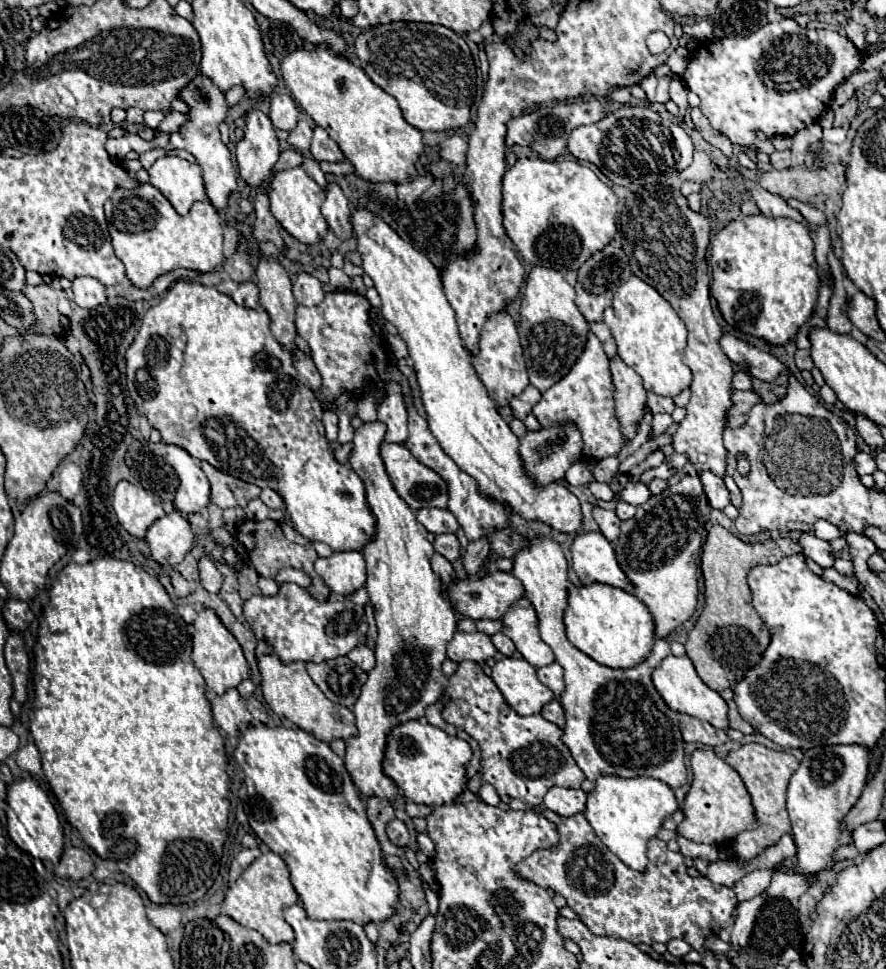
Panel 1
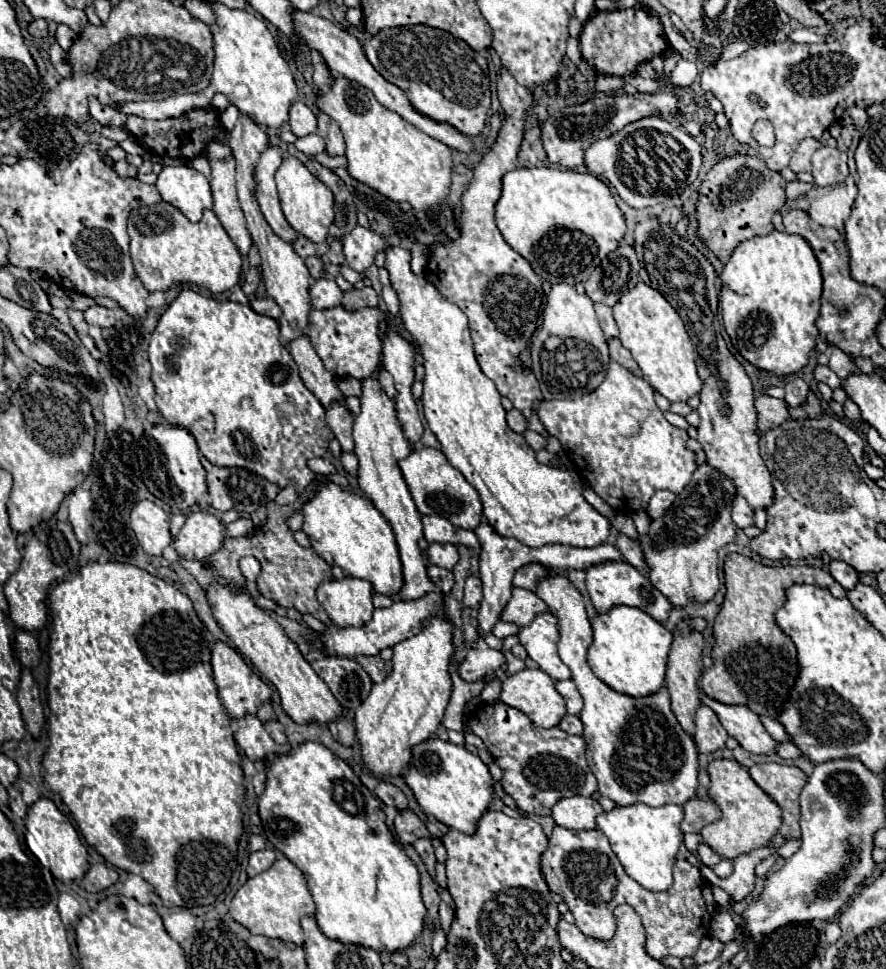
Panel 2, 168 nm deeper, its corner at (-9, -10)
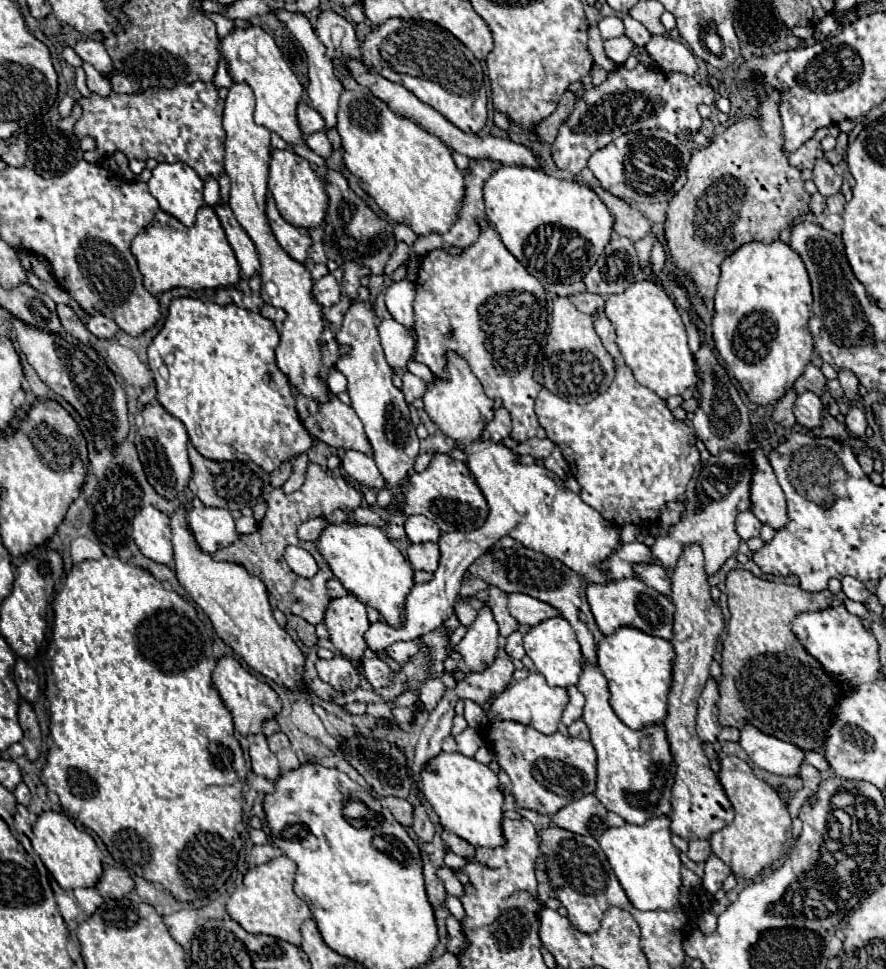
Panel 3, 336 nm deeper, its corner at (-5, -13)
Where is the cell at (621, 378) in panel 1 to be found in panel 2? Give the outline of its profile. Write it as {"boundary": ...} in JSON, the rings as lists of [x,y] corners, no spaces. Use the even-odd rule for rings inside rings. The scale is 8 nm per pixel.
{"boundary":[[[610,337],[610,339],[608,339],[608,345],[610,345],[610,359],[612,359],[612,361],[624,365],[624,367],[630,369],[634,375],[640,375],[640,369],[638,369],[638,365],[636,365],[636,361],[634,361],[632,355],[628,353],[628,349],[624,349],[624,347],[620,345],[620,339],[618,339],[618,337]]]}

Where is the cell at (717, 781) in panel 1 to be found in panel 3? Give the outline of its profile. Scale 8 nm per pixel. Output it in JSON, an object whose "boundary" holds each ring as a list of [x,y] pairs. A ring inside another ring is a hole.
{"boundary":[[[724,756],[720,762],[718,780],[734,808],[734,820],[726,828],[710,836],[710,846],[714,856],[718,856],[726,866],[732,868],[736,876],[754,878],[762,868],[778,860],[792,844],[792,818],[784,808],[778,792],[764,780],[758,780],[750,766],[736,758]]]}

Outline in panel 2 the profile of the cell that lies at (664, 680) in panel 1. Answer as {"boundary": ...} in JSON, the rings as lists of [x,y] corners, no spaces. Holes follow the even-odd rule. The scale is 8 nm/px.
{"boundary":[[[702,695],[702,703],[706,703],[726,727],[728,735],[732,735],[746,751],[772,755],[778,747],[778,741],[768,735],[760,717],[742,705],[724,705],[706,695]]]}

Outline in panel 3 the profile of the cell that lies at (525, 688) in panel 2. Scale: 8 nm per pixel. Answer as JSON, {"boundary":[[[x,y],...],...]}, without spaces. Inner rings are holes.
{"boundary":[[[530,672],[528,678],[510,684],[490,706],[490,720],[514,720],[536,728],[542,734],[554,734],[560,728],[560,716],[568,704],[568,694],[564,688],[550,686],[540,672]]]}

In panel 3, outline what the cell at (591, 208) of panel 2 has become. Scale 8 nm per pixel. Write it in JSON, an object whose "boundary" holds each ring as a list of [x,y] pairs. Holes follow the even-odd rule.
{"boundary":[[[500,166],[494,170],[492,176],[484,182],[484,204],[486,216],[494,224],[504,246],[544,286],[580,282],[588,274],[590,266],[598,260],[600,252],[604,252],[604,246],[608,244],[614,228],[614,216],[590,186],[558,180],[544,174],[542,170],[524,166]]]}

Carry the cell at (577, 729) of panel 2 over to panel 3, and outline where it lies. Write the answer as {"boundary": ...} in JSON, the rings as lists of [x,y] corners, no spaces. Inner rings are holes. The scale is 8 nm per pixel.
{"boundary":[[[582,720],[572,722],[572,724],[566,728],[566,732],[568,732],[568,736],[582,738],[582,740],[588,740],[588,736],[590,736],[590,732],[588,732],[588,728],[586,728],[586,724],[584,724]]]}

